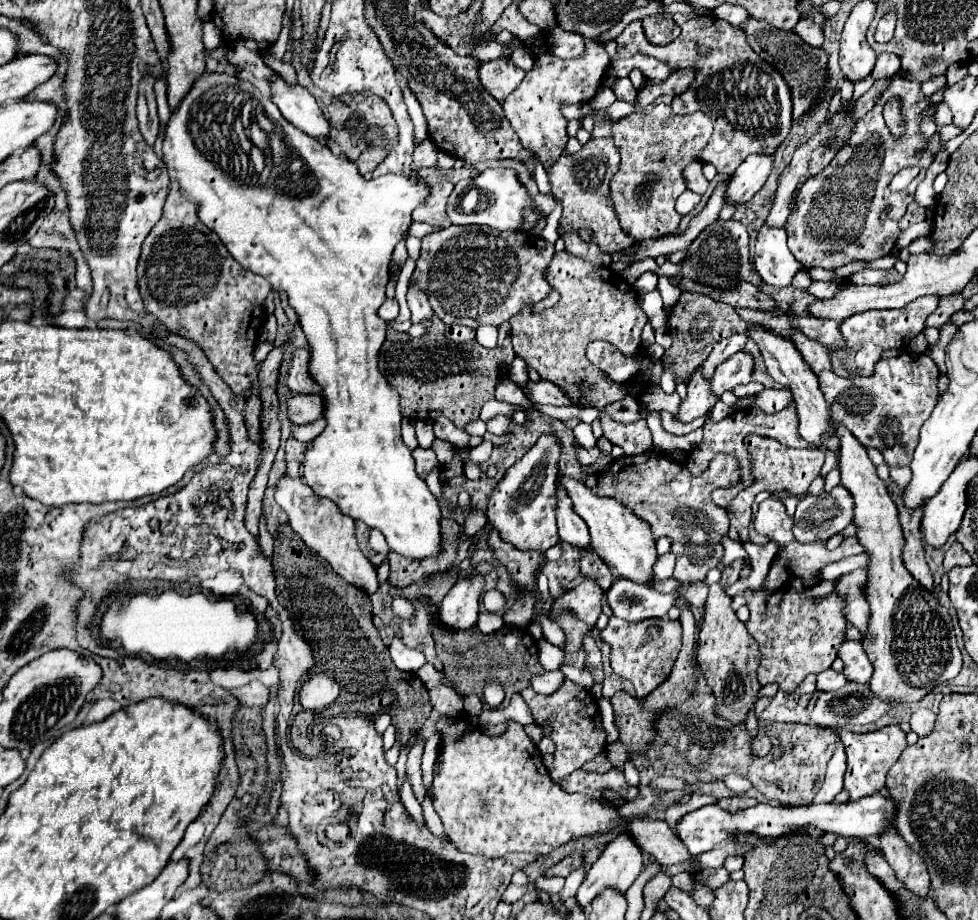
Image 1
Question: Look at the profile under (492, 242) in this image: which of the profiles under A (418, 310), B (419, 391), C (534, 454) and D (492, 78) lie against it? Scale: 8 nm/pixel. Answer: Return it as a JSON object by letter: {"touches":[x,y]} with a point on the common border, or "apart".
{"A":{"touches":[426,296]},"B":{"touches":[439,319]},"C":"apart","D":"apart"}

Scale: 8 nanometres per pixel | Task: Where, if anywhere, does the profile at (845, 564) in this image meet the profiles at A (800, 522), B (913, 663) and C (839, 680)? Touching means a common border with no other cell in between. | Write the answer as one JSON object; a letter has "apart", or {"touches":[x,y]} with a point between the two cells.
{"A":"apart","B":{"touches":[869,557]},"C":"apart"}

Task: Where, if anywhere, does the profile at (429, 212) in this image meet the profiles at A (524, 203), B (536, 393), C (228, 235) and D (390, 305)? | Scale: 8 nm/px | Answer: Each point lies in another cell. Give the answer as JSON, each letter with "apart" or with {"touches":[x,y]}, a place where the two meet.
{"A":{"touches":[447,205]},"B":"apart","C":{"touches":[421,204]},"D":"apart"}

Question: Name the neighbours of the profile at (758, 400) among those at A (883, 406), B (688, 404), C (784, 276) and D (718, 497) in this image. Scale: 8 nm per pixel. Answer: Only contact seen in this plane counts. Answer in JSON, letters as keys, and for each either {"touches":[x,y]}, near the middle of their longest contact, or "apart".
{"A":"apart","B":"apart","C":"apart","D":{"touches":[774,412]}}

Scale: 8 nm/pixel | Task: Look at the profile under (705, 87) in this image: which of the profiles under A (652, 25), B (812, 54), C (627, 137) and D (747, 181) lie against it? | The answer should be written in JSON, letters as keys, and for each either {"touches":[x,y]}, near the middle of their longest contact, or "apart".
{"A":{"touches":[661,44]},"B":{"touches":[772,65]},"C":{"touches":[694,112]},"D":{"touches":[747,156]}}

